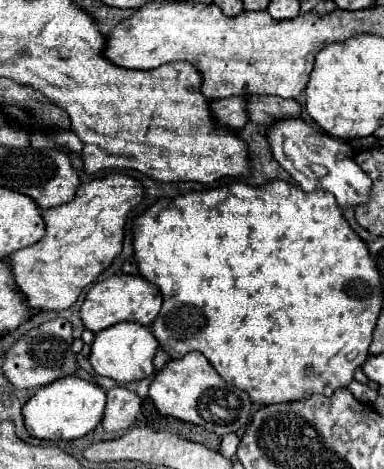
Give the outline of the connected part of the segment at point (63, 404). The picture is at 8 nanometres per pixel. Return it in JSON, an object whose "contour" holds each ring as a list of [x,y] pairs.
{"contour":[[[76,374],[60,378],[50,386],[40,388],[22,408],[26,430],[30,436],[40,440],[74,440],[90,434],[104,418],[106,392]]]}

